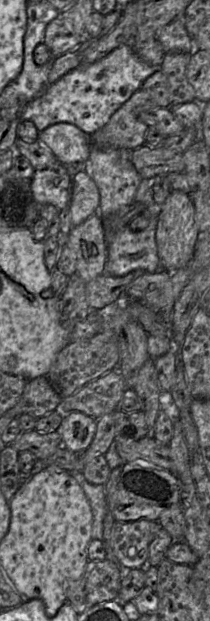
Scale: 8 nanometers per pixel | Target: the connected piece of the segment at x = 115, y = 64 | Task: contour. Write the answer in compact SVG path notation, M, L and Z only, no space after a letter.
M122 44L101 60L91 65L78 66L49 85L40 96L24 107L21 121L32 121L39 132L53 124L66 122L91 135L109 121L150 75L159 70L160 65L148 64L130 45Z

